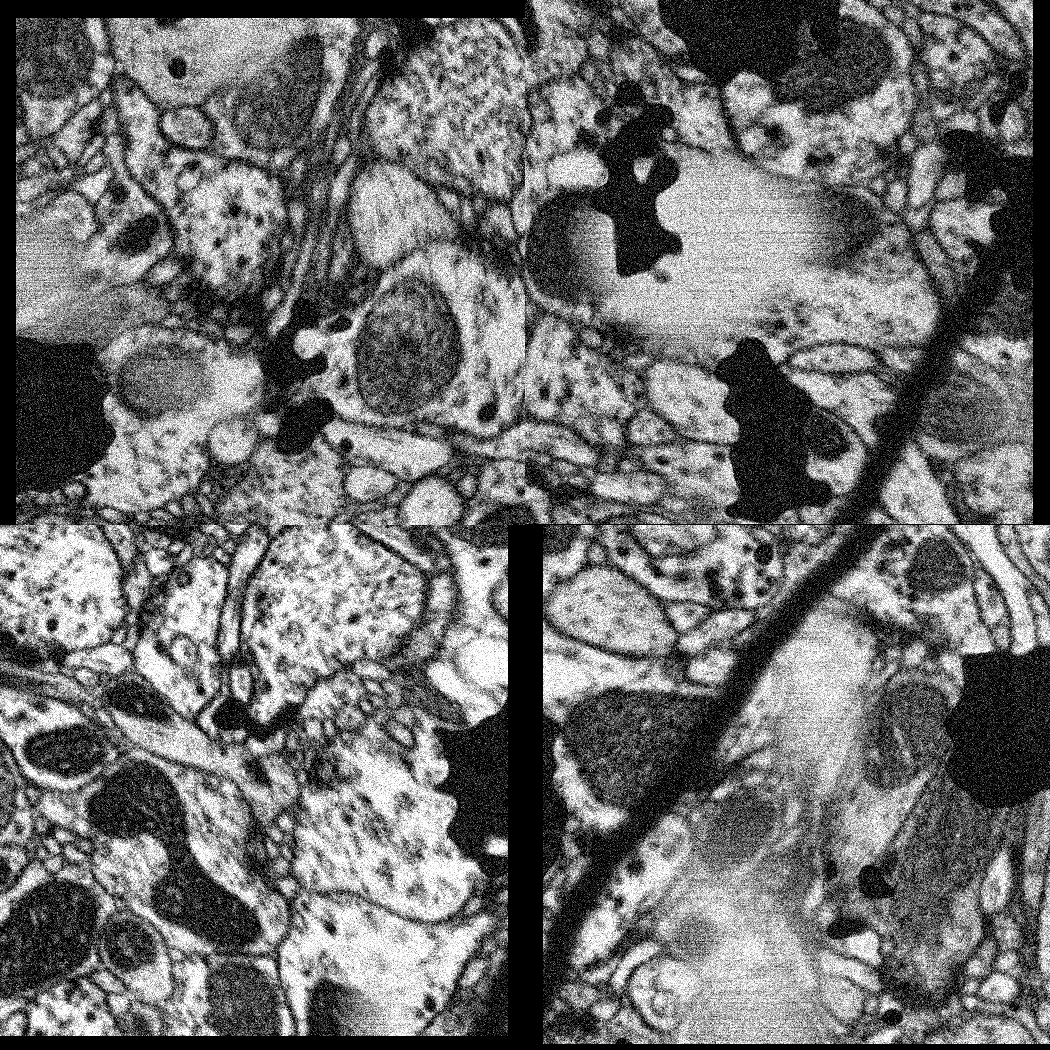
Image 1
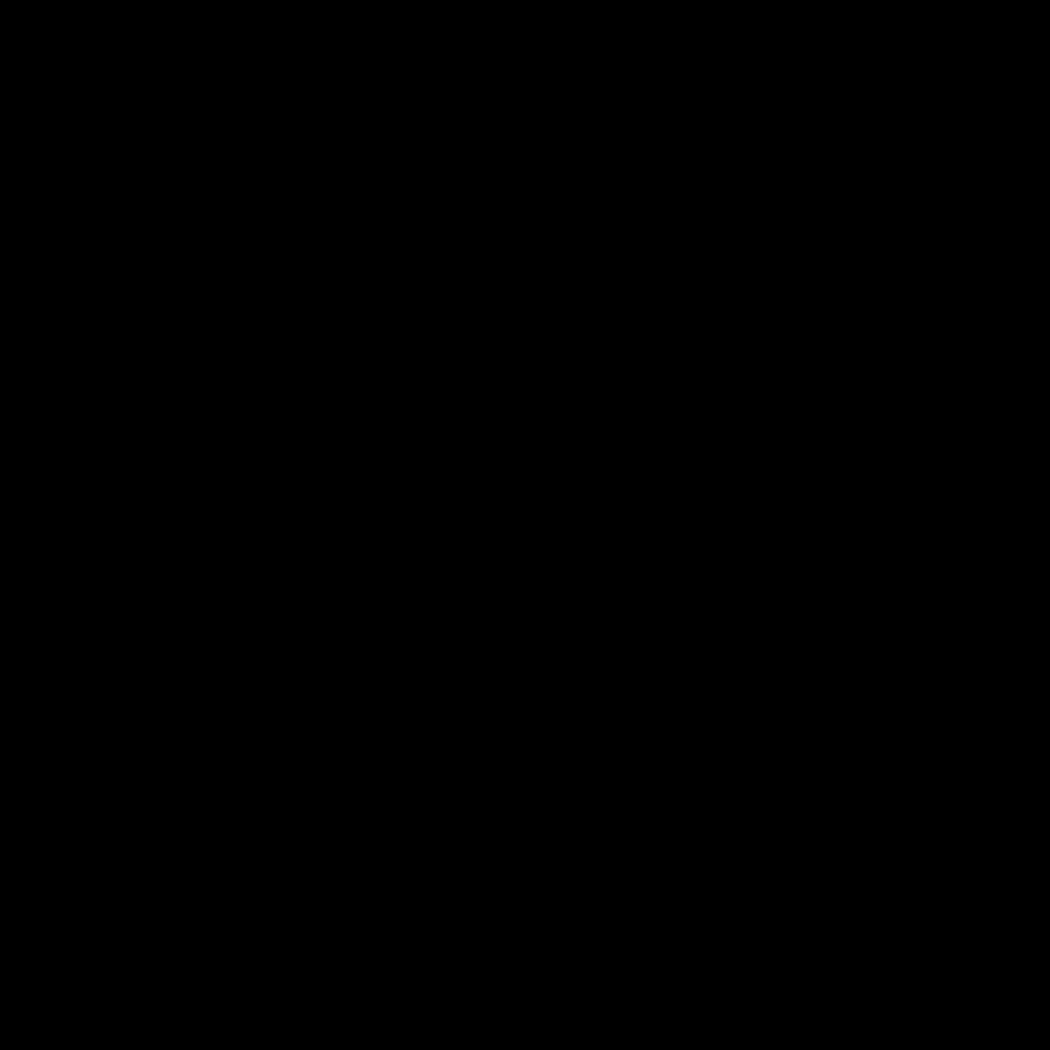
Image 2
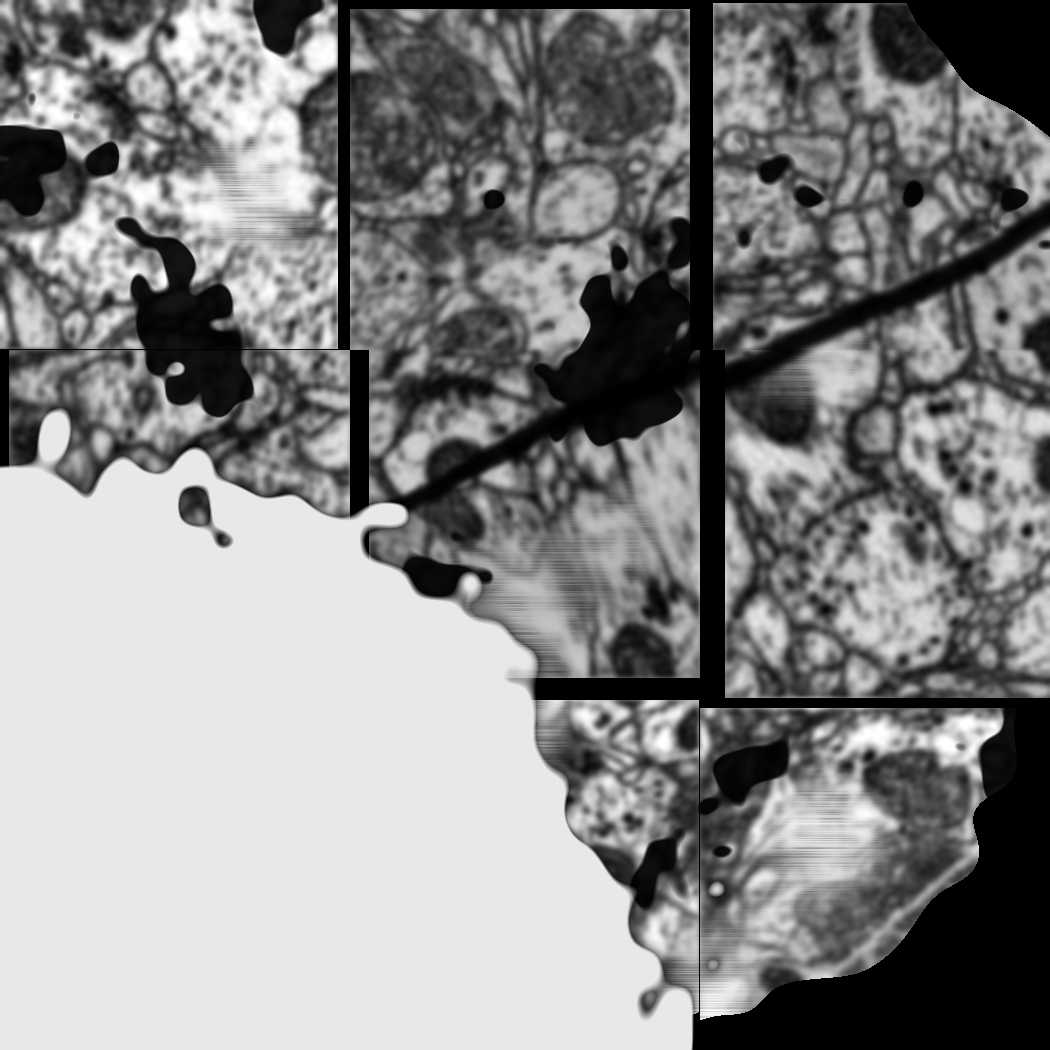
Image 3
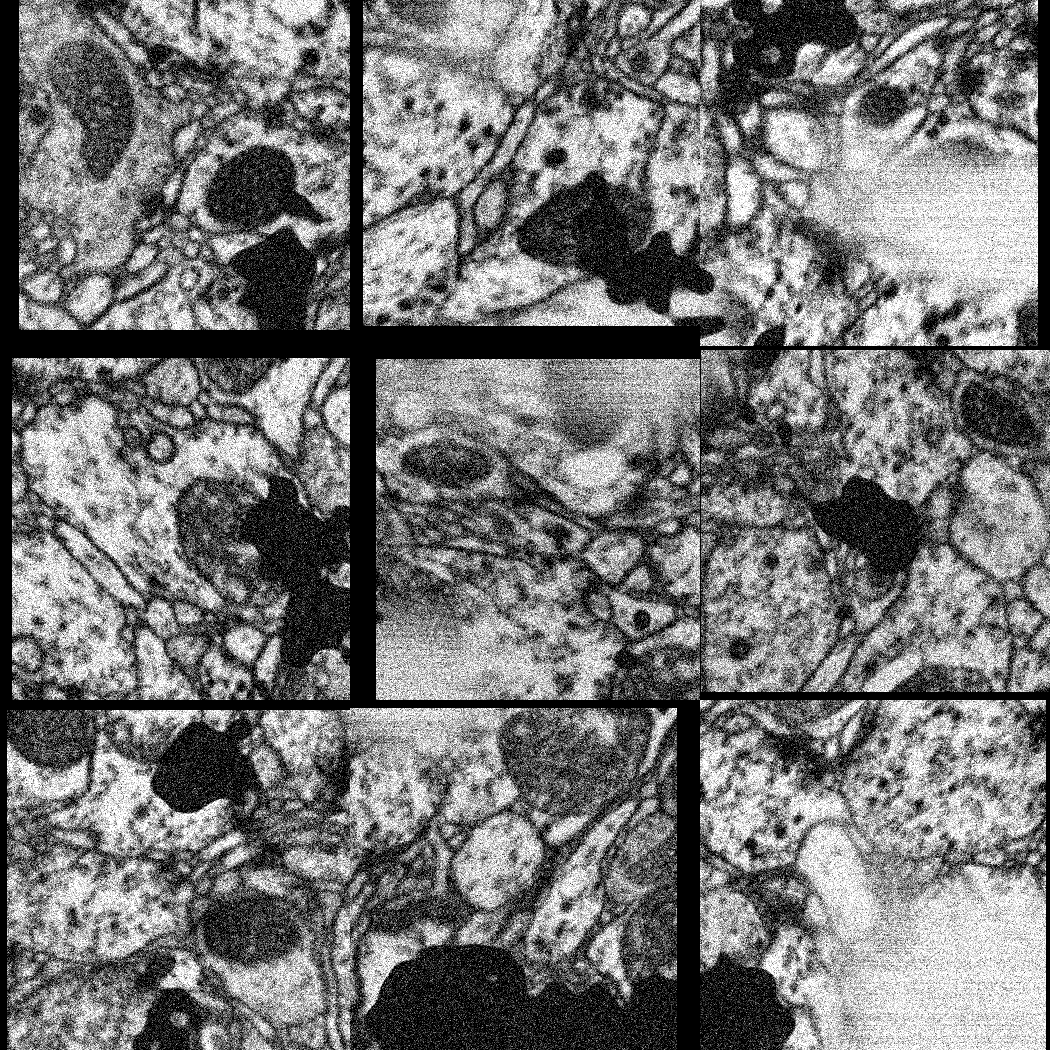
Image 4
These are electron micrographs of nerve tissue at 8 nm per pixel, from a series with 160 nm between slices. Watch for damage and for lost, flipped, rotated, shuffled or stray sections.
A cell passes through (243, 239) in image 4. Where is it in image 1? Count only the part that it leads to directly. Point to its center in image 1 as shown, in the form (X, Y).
(664, 974)

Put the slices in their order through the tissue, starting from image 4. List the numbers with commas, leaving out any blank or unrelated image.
4, 3, 1

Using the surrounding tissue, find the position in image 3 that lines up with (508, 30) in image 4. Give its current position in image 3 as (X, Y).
(949, 301)

